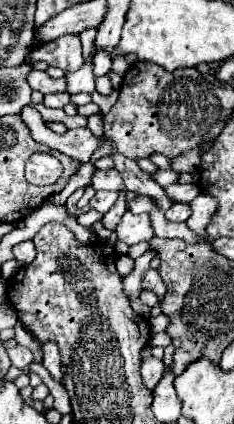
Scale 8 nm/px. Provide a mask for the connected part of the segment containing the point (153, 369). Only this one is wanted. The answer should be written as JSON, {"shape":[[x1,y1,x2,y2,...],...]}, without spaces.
{"shape":[[150,357,150,359,144,361,144,363,148,363,148,365,142,365,140,373,142,373,144,385,152,391,154,385,158,385,158,381,160,381,162,375,164,375,164,365,162,365,160,359,154,359,154,357]]}

